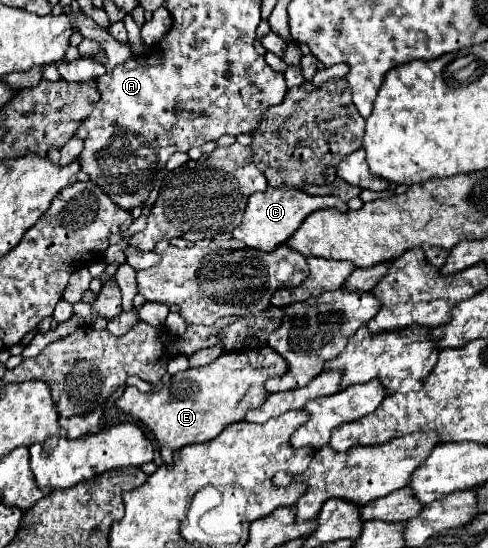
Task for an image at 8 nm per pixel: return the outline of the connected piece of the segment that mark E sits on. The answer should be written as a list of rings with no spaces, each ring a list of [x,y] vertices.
[[[269,346],[255,352],[225,352],[211,364],[177,372],[157,392],[139,392],[135,386],[127,386],[117,400],[117,408],[139,418],[149,430],[153,430],[161,446],[163,462],[171,466],[173,454],[179,448],[195,442],[209,442],[219,436],[225,426],[241,422],[247,410],[253,408],[253,400],[255,408],[263,404],[269,396],[269,392],[263,390],[263,384],[271,376],[283,376],[285,372],[287,362],[283,362],[283,358]]]

